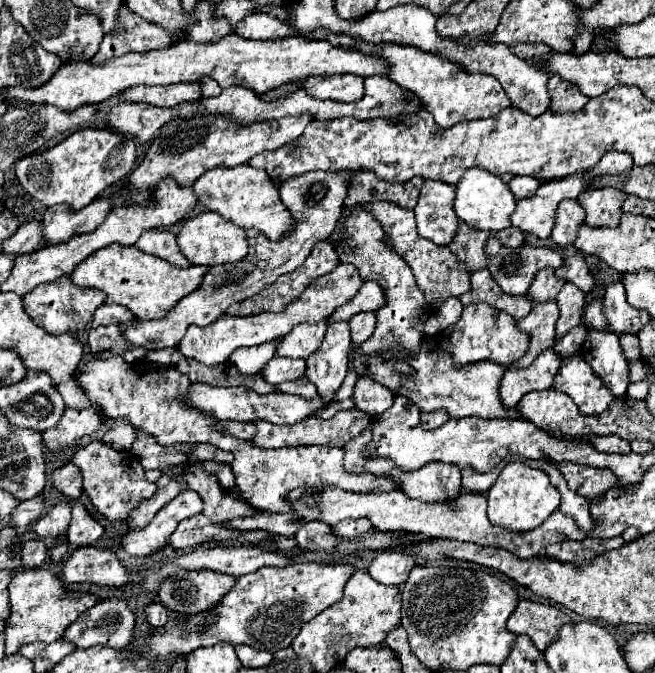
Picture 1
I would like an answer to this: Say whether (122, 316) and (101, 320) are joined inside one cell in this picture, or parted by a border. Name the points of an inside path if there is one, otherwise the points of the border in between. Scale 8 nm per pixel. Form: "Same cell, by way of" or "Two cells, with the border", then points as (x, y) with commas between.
Same cell, by way of (108, 311)

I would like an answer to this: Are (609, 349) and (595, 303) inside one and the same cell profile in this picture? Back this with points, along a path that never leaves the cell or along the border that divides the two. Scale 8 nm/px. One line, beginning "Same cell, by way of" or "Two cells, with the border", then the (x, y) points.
Two cells, with the border (589, 329), (601, 330), (606, 332), (611, 331)

